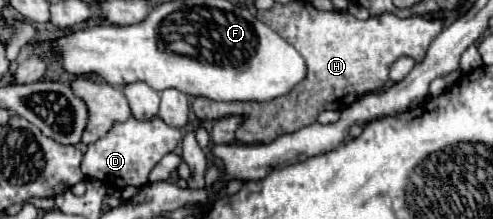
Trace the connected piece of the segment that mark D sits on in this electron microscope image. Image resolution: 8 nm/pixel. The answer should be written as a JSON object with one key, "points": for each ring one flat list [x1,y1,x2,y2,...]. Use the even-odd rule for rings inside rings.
{"points":[[129,118,127,122,115,124,109,134,93,144,89,144,81,170,87,178,97,178,109,188,125,188,125,186,145,186,149,182,151,170,157,166,157,162,169,154,175,152,181,132,169,124,165,124,161,118,153,118,147,122,139,122,135,118]]}

